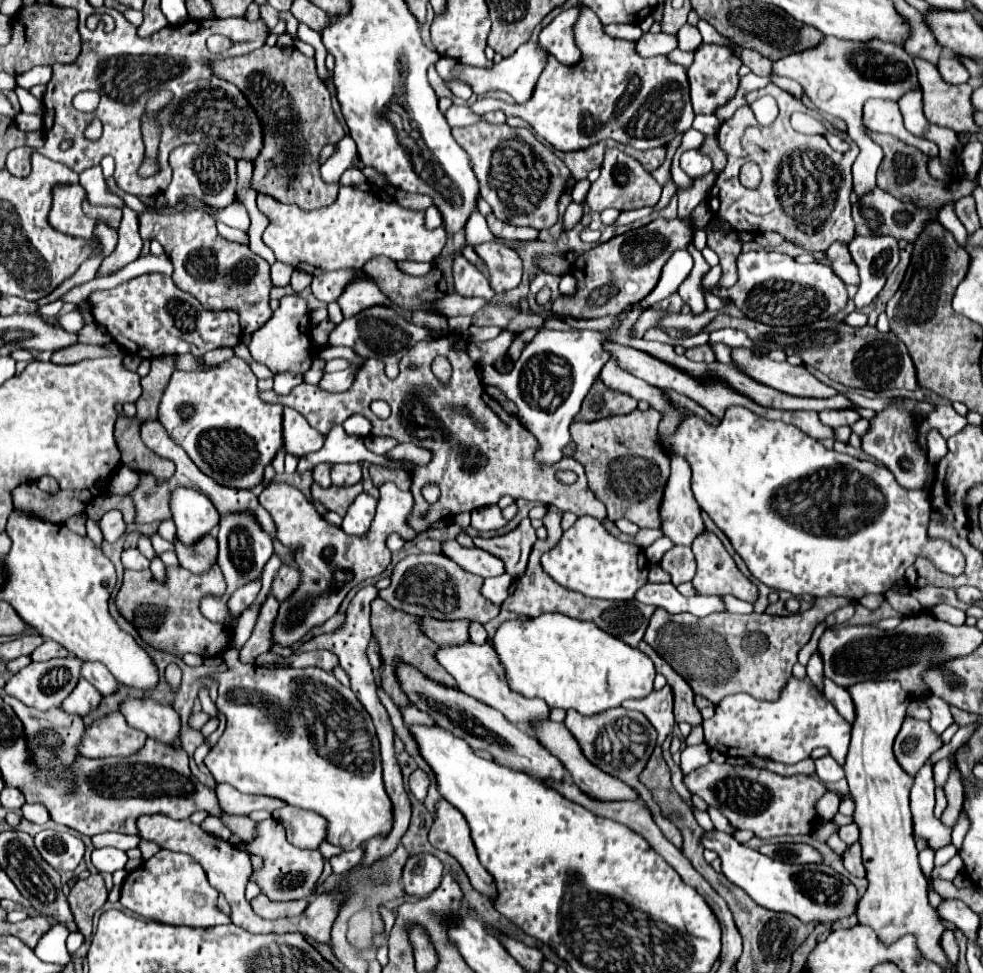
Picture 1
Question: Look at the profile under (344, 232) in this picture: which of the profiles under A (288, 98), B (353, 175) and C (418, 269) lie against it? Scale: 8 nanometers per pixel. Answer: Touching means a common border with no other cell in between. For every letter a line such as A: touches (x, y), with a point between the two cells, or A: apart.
A: touches (297, 204)
B: touches (353, 185)
C: touches (412, 260)

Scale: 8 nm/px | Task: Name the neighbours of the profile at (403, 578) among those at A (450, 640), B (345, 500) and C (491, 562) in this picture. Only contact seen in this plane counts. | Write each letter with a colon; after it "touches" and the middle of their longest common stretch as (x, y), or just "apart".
A: touches (446, 619)
B: apart
C: touches (461, 566)

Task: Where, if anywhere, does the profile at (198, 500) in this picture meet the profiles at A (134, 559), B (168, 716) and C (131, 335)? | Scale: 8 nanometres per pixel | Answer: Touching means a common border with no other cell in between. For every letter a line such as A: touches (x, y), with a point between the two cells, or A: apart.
A: apart
B: apart
C: apart

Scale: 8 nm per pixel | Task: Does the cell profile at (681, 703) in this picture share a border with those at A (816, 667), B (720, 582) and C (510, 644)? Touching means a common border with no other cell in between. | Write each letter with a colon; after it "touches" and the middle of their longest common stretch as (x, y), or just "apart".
A: apart
B: apart
C: touches (649, 657)

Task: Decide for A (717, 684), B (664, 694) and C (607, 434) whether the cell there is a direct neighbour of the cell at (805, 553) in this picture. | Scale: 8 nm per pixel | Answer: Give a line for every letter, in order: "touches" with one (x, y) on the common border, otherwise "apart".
A: touches (835, 597)
B: apart
C: touches (660, 446)

